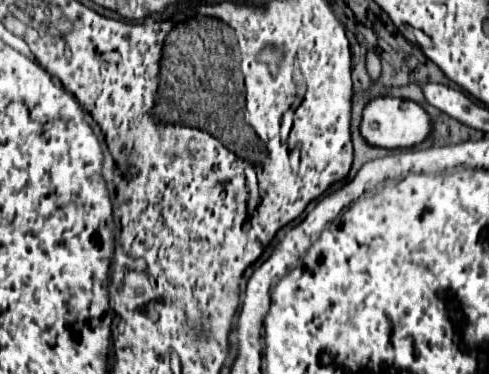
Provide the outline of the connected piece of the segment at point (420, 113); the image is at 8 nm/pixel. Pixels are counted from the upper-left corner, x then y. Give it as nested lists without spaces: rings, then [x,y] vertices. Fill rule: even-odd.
[[[386,96],[386,98],[376,98],[376,100],[368,102],[368,106],[364,108],[360,132],[374,146],[382,146],[382,148],[412,148],[412,146],[422,144],[430,136],[432,120],[430,120],[428,112],[420,104],[416,104],[412,100]]]

